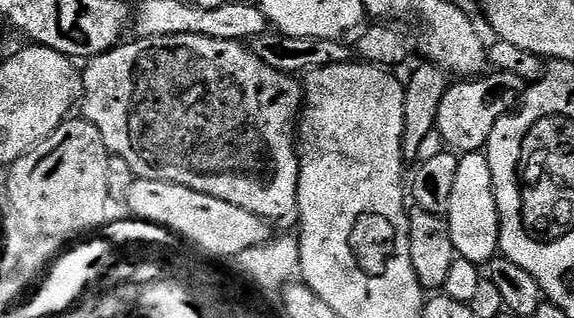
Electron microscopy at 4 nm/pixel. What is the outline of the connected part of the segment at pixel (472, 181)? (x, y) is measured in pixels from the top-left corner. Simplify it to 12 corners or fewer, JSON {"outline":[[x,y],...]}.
{"outline":[[483,151],[459,155],[445,218],[458,258],[500,254]]}

